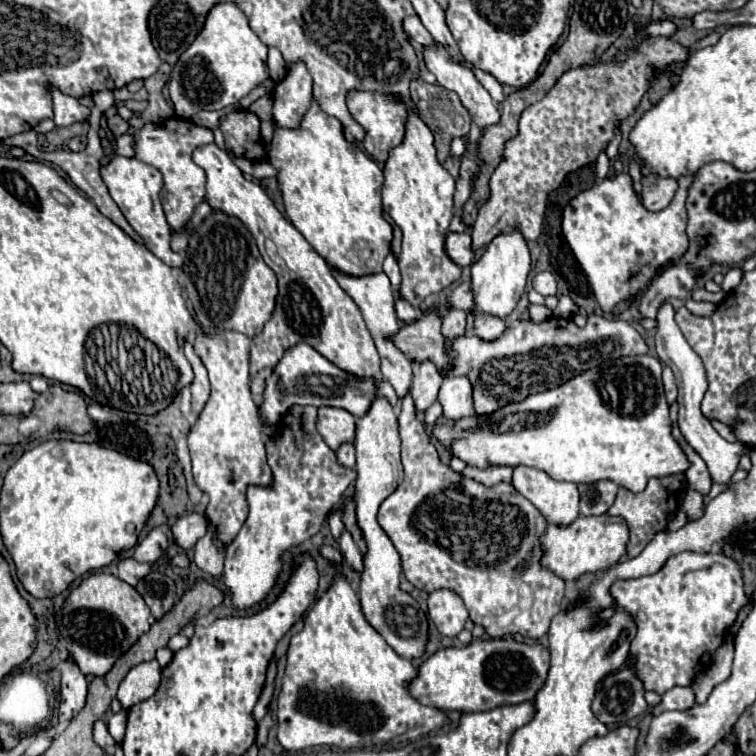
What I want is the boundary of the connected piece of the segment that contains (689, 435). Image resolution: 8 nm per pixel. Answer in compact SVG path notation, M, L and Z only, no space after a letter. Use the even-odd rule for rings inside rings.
M663 303L659 307L659 313L657 313L657 335L655 335L655 347L657 347L657 355L659 359L671 367L673 375L675 375L675 383L677 383L677 389L679 389L679 397L677 397L677 403L679 403L679 429L681 433L685 435L685 439L689 441L689 445L701 455L701 459L707 463L709 467L709 473L711 473L711 479L715 483L729 483L731 475L737 471L737 465L739 465L739 457L749 453L751 449L743 443L729 443L725 441L711 425L711 421L701 413L701 401L703 401L703 395L707 391L707 375L705 375L705 367L703 367L703 361L701 357L691 349L691 345L685 341L681 329L677 327L675 323L675 309L671 303Z

